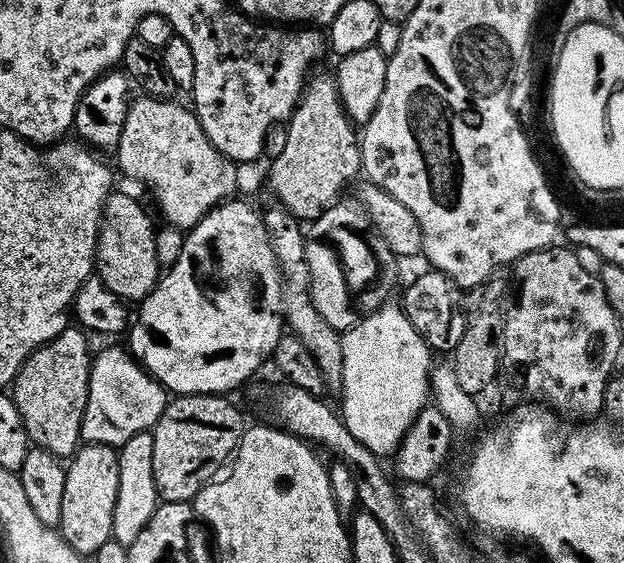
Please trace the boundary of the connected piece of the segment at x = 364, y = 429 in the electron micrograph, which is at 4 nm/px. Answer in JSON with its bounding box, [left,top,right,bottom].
[340,303,434,455]

